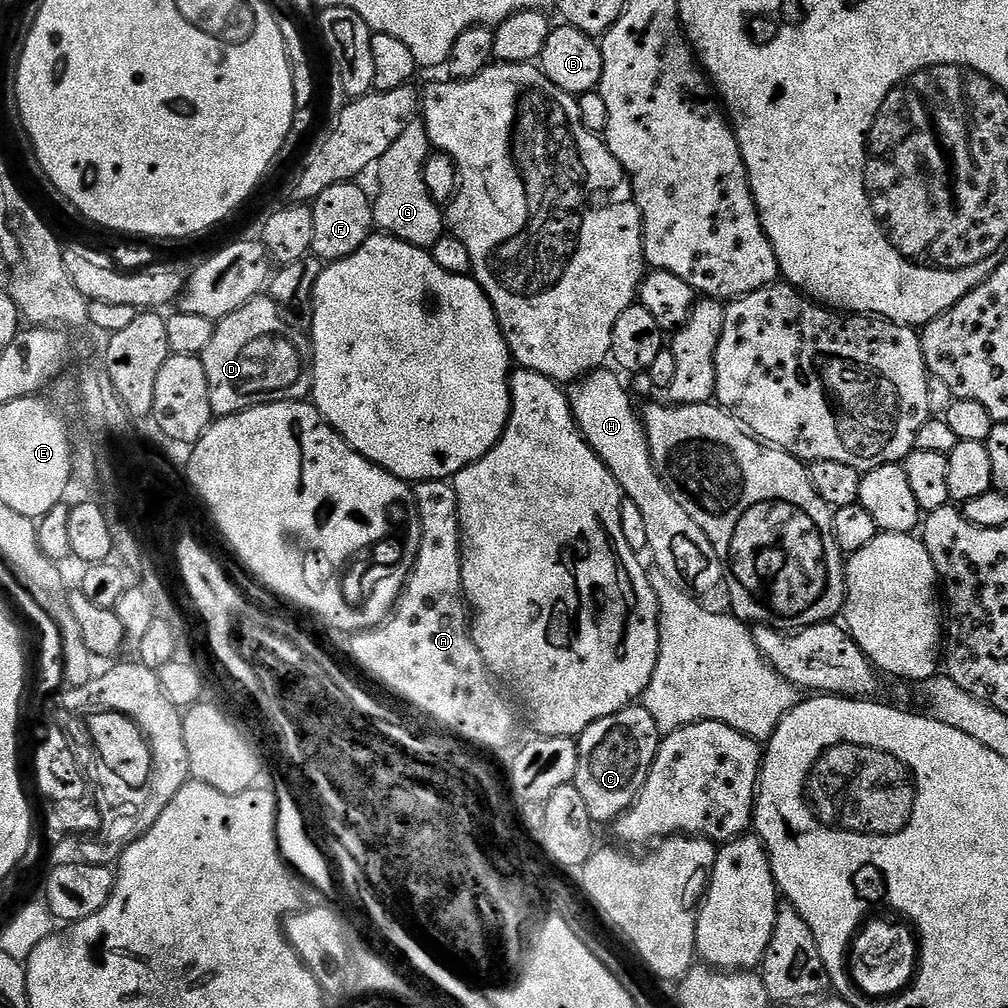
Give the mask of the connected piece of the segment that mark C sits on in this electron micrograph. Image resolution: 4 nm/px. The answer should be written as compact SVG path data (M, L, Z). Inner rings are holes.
M642 706L623 708L618 714L610 714L586 726L586 730L580 733L576 745L578 770L574 783L590 809L590 818L597 825L611 825L636 803L642 786L646 786L661 739L660 728Z

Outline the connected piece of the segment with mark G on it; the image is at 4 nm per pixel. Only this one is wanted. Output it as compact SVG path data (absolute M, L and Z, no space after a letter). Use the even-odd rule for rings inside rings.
M414 122L379 160L380 193L374 196L372 209L375 227L381 233L425 250L432 249L438 238L446 232L445 213L430 194L430 190L426 190L424 167L429 155L430 145L423 123Z

